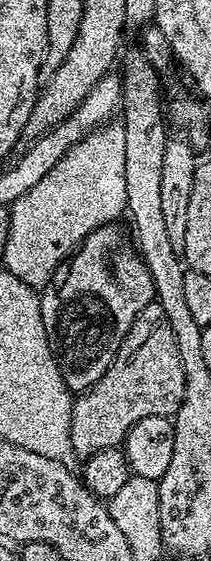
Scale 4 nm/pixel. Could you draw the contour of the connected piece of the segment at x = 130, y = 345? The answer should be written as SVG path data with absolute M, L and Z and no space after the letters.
M158 303L149 304L133 319L133 327L129 327L113 363L109 363L109 371L72 400L70 452L86 459L97 451L122 446L133 423L141 423L149 415L174 418L184 399L185 371L181 371L173 327Z

